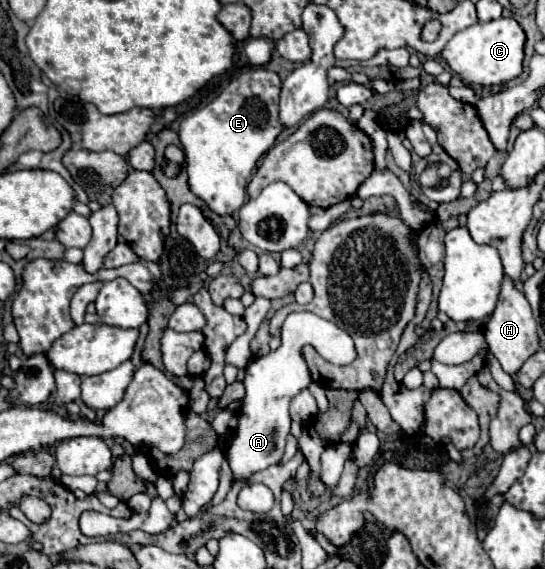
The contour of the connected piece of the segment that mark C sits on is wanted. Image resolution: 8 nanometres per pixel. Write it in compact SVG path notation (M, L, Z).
M498 18L492 22L478 22L452 36L442 50L442 58L448 66L470 86L498 86L510 82L522 74L526 34L514 18Z

